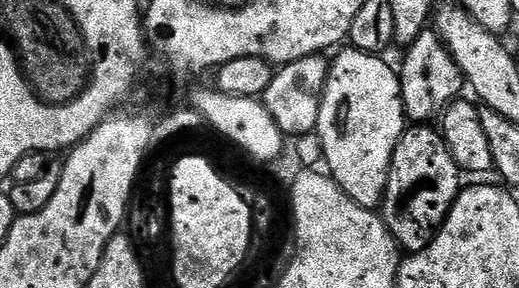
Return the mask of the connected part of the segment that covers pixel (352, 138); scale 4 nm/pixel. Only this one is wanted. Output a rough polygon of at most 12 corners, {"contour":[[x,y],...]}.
{"contour":[[335,54],[316,133],[354,203],[384,204],[406,128],[383,56]]}

